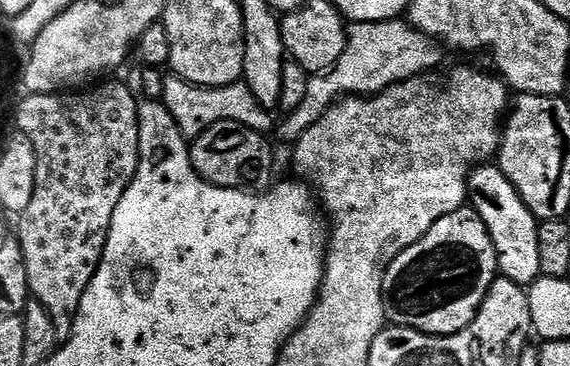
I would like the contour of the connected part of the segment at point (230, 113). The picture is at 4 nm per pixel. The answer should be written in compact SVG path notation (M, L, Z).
M168 77L164 81L162 102L186 137L200 136L215 123L237 123L261 133L268 133L272 127L273 112L260 104L243 81L225 87L195 87L184 79Z

